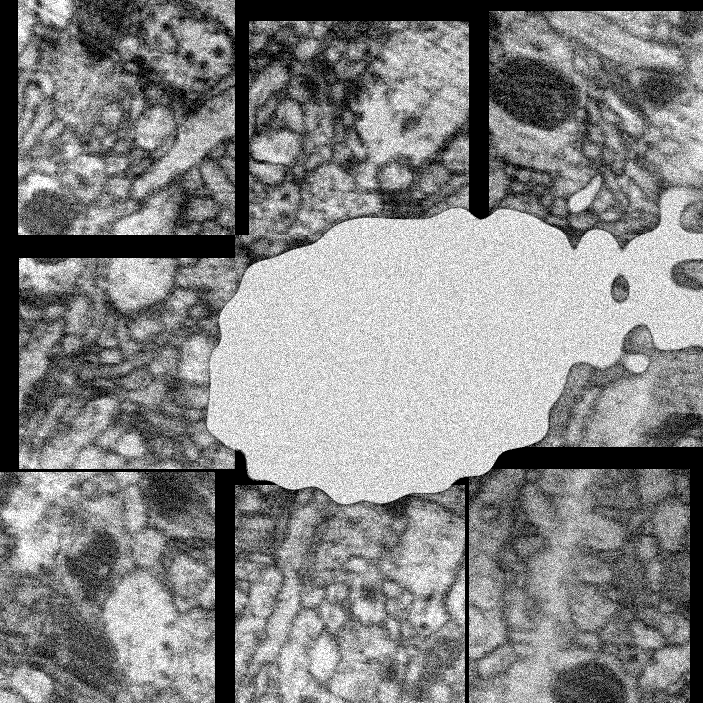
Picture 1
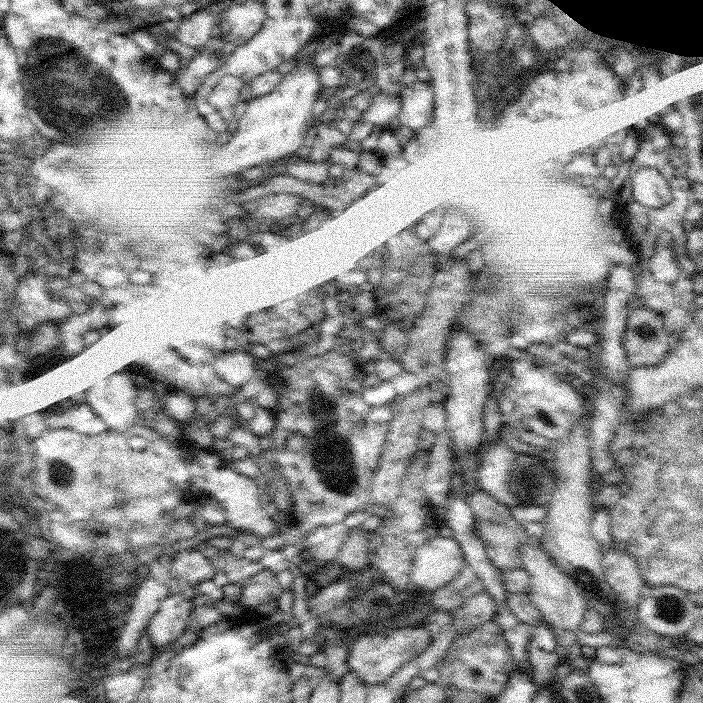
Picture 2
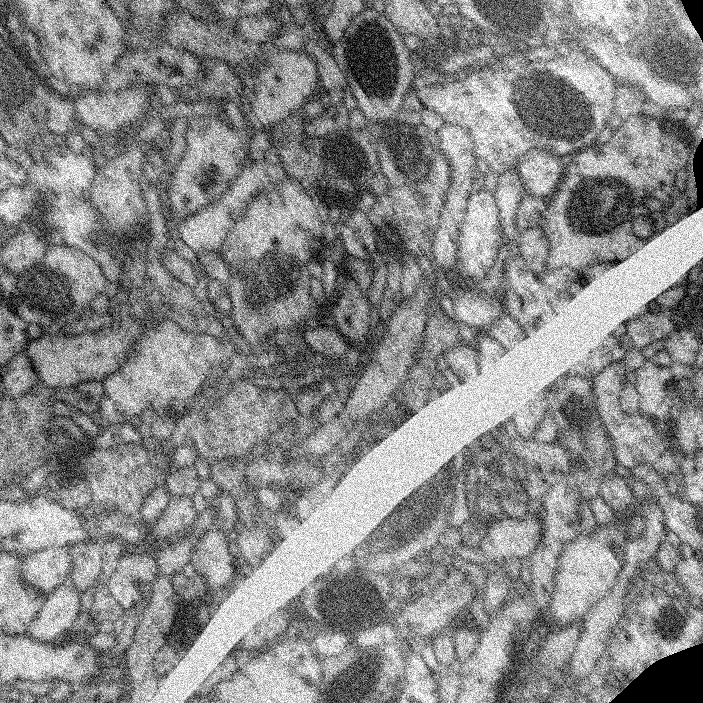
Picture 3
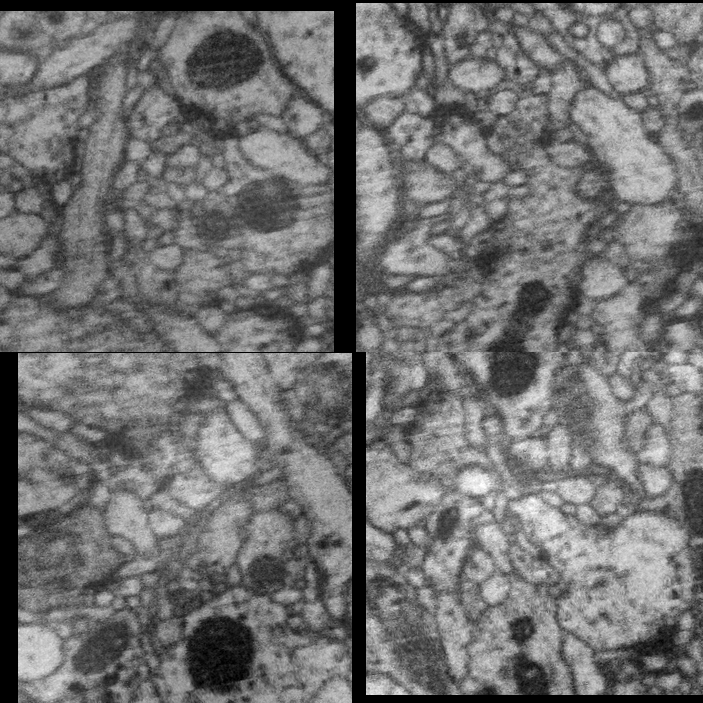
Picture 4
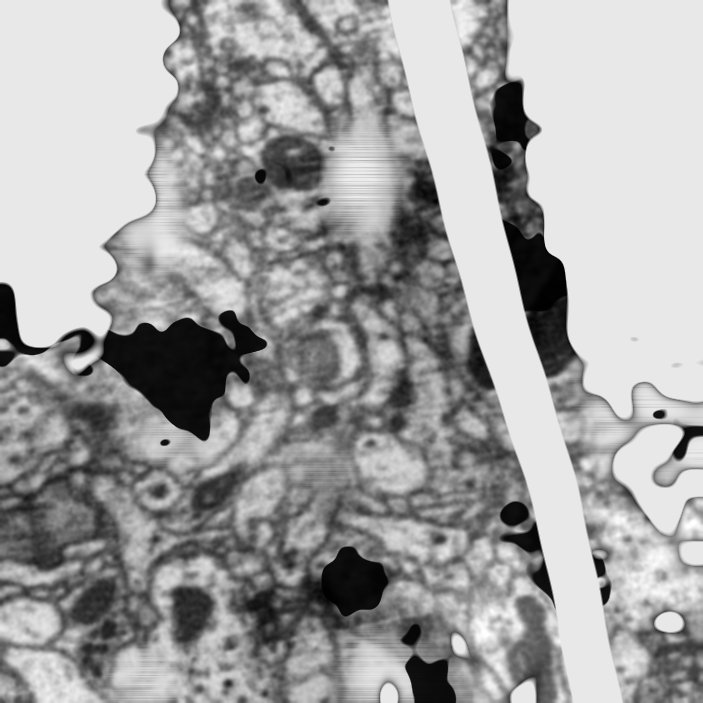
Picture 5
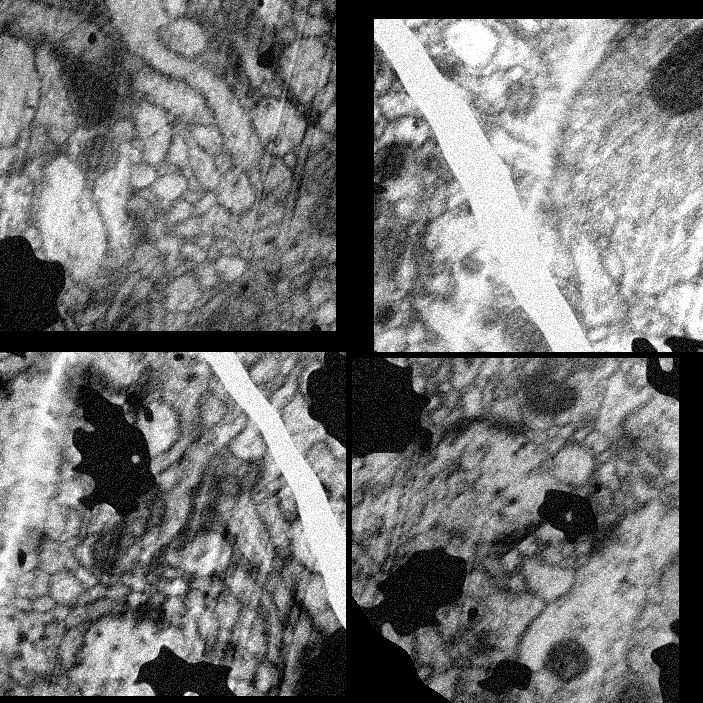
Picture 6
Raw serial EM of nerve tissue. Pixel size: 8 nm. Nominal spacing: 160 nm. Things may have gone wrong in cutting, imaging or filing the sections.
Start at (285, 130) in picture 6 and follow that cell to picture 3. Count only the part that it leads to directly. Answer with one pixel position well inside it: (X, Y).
(538, 173)

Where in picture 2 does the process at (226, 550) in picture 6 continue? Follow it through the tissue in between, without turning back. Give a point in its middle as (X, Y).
(373, 658)

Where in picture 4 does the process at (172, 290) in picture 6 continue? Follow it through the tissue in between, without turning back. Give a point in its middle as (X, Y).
(566, 155)

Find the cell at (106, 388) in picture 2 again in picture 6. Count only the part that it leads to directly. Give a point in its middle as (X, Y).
(551, 583)

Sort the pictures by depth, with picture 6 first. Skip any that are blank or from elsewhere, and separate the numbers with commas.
6, 2, 5, 4, 1, 3

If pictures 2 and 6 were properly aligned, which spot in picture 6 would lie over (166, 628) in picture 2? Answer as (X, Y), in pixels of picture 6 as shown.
(36, 678)

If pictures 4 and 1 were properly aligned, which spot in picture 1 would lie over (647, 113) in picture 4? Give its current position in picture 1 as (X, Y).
(131, 185)

